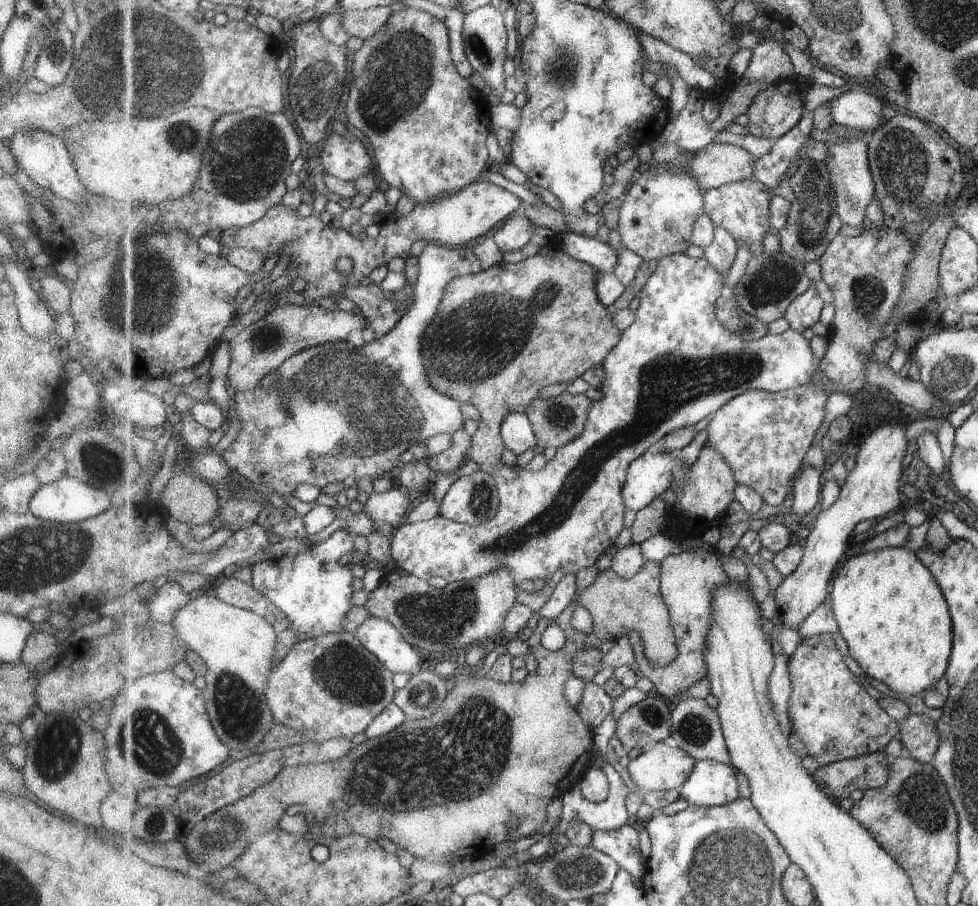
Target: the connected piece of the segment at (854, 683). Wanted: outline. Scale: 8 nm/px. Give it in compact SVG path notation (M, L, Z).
M833 633L804 637L789 660L793 696L788 715L808 755L819 764L830 765L883 752L891 740L899 738L902 724L885 710L879 700L867 694L859 677L847 668L843 654L835 646Z

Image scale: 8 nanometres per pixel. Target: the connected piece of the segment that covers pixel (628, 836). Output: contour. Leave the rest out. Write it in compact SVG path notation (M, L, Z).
M625 824L619 830L593 830L591 846L599 852L613 856L619 862L619 868L631 874L631 880L642 879L645 870L645 861L640 859L641 850L638 847L637 836L639 830Z

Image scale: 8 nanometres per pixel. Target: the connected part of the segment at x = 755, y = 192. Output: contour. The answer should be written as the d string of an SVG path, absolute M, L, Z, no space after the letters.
M756 177L709 189L705 194L705 213L715 223L716 228L727 228L737 240L746 246L757 242L763 246L763 236L771 234L769 228L769 202L771 193L768 187Z

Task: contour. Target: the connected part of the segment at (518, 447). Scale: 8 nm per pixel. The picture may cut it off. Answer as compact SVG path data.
M511 413L503 421L501 434L505 448L515 455L523 454L530 448L538 448L538 438L526 413Z

